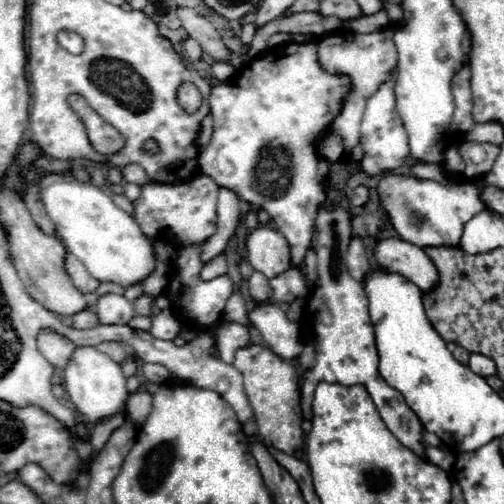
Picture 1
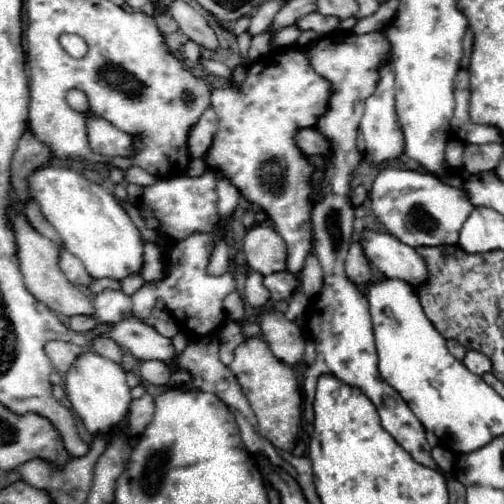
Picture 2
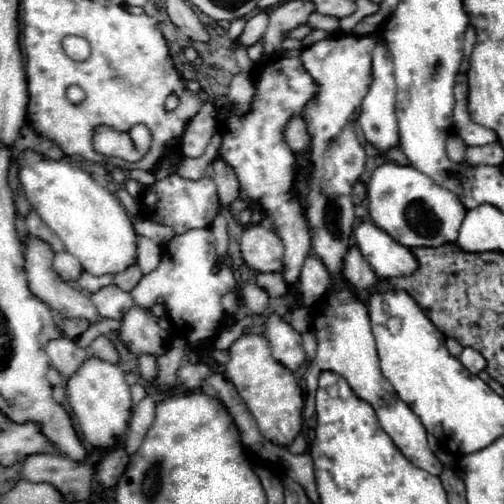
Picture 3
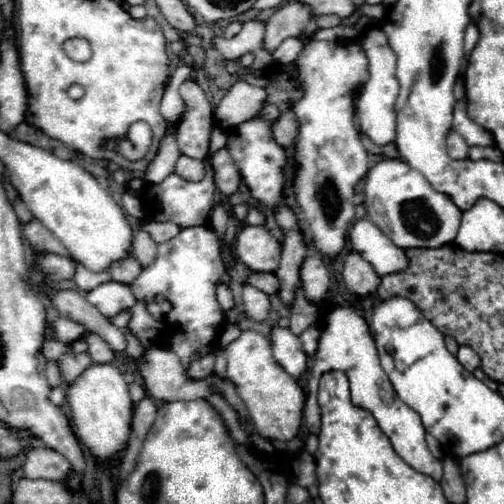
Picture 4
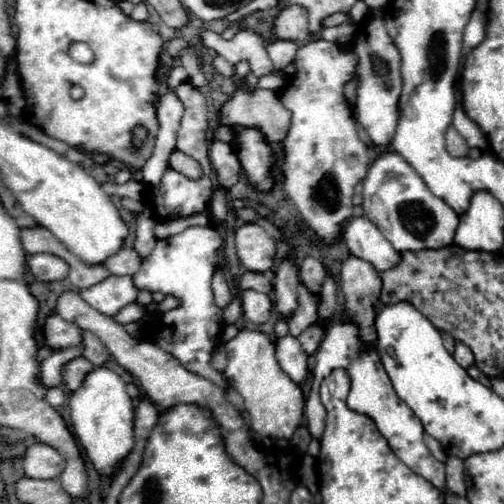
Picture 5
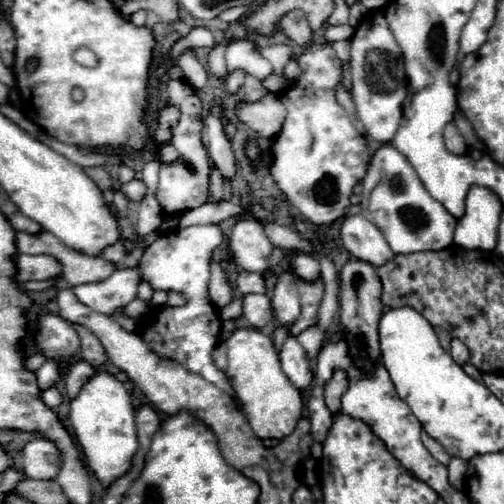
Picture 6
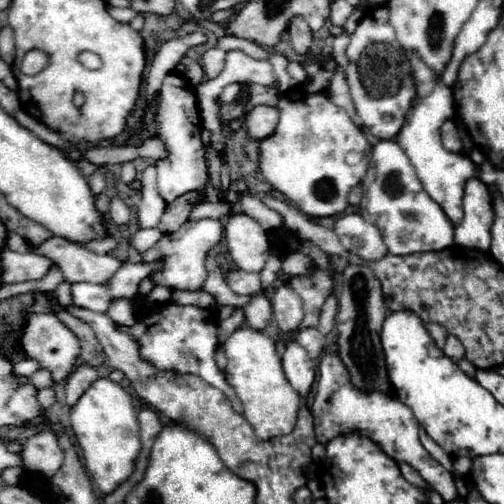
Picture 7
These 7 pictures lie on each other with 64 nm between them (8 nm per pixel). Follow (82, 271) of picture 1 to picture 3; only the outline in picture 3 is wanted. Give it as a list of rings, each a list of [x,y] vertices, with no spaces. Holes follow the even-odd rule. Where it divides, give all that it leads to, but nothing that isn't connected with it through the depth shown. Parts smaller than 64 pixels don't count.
[[[68,252],[54,254],[52,268],[54,268],[54,272],[56,272],[62,280],[78,280],[78,276],[80,276],[80,272],[82,272],[80,262],[78,262],[72,254],[68,254]]]

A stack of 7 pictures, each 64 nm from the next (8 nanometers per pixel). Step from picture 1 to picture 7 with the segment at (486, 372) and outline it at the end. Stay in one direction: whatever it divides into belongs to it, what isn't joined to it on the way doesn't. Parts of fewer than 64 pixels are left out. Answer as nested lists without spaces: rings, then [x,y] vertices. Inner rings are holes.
[[[448,336],[442,350],[444,350],[444,354],[446,354],[450,360],[454,360],[454,362],[458,362],[460,358],[464,358],[464,348],[462,348],[460,340],[456,340],[456,336]]]

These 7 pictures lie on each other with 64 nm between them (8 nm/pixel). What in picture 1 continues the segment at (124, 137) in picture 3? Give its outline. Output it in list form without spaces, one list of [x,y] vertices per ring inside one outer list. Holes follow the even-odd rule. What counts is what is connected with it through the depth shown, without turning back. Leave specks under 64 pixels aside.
[[[72,94],[68,98],[72,110],[82,118],[86,130],[88,130],[88,138],[90,144],[94,146],[96,152],[100,154],[116,154],[124,148],[124,136],[108,122],[104,122],[90,106],[88,102],[80,96],[80,94]]]

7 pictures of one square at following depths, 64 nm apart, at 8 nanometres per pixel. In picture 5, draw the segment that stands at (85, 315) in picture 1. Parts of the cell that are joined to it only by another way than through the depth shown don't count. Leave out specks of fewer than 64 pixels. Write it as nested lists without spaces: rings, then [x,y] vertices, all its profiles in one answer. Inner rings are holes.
[[[50,314],[44,322],[44,340],[54,352],[82,344],[82,330],[76,324],[62,320],[58,314]]]

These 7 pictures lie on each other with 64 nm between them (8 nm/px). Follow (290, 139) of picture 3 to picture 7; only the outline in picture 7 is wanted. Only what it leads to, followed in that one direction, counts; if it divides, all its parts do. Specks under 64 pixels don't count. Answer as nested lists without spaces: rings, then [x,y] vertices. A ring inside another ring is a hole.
[[[254,106],[246,114],[248,136],[252,140],[266,138],[268,134],[272,134],[276,124],[278,124],[278,108],[272,108],[272,106]]]

